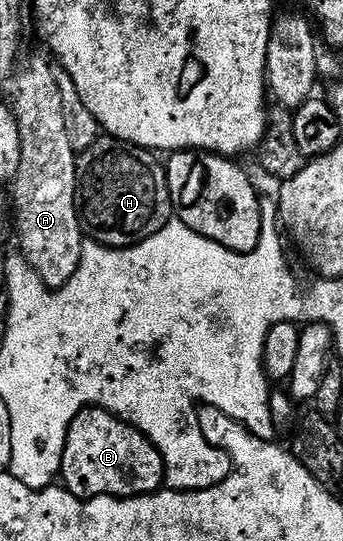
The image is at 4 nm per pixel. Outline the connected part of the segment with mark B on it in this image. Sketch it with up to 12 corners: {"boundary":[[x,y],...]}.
{"boundary":[[101,409],[81,416],[68,467],[90,497],[163,490],[156,444]]}

